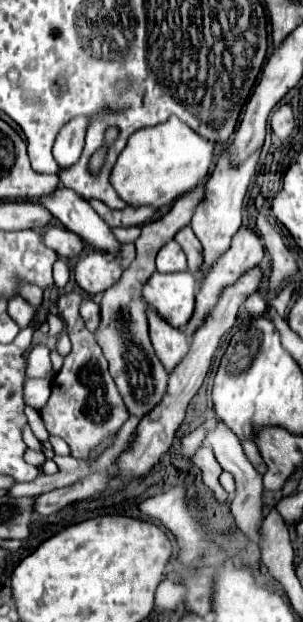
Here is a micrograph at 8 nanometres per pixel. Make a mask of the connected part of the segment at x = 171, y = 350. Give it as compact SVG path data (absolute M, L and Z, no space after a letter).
M149 311L149 333L157 359L163 363L167 371L173 371L177 363L187 355L189 341L181 329L167 325L157 313Z

